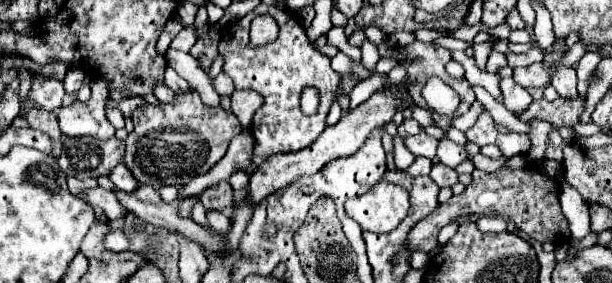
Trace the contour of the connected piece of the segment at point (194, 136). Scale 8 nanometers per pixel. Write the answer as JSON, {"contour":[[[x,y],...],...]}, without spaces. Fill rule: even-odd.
{"contour":[[[196,92],[176,94],[174,104],[146,104],[132,114],[134,132],[126,138],[124,164],[134,178],[150,186],[184,186],[194,176],[206,174],[224,154],[230,140],[242,130],[232,112],[222,108],[210,110]]]}

